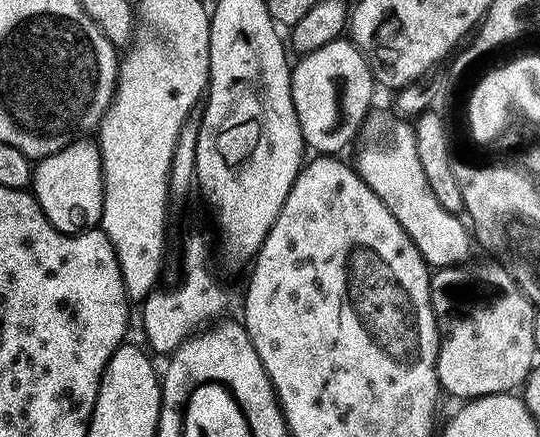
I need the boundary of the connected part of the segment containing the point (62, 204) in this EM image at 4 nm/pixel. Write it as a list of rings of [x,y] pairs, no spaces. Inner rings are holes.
[[[83,132],[68,136],[55,150],[34,159],[27,168],[26,185],[33,192],[45,220],[53,228],[75,234],[100,225],[103,216],[103,144],[98,133]]]

